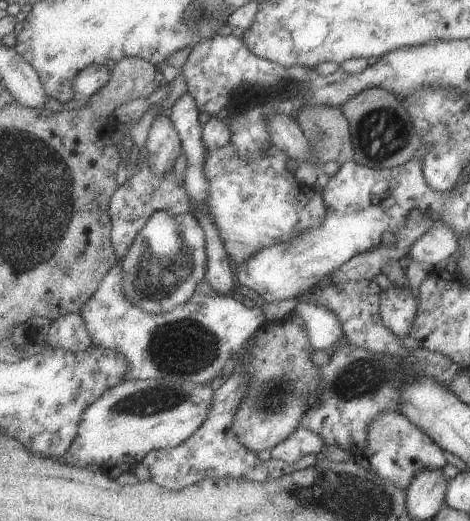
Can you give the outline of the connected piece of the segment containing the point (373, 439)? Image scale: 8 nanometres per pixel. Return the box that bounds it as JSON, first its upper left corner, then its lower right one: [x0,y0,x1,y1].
[367,412,449,489]

